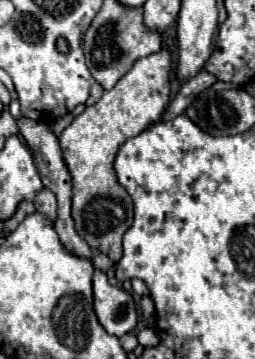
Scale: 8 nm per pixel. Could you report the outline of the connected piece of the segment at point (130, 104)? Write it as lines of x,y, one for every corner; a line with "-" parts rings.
167,50
137,60
133,68
111,90
103,92
97,104
87,106
85,112
79,114
59,136
63,160
71,174
72,218
75,220
75,230
93,250
97,248
97,252
107,254
113,262
121,258
121,238
133,222
133,202
129,202
129,194
125,194
125,190
117,186
113,174
113,158
117,156
117,150
121,148
121,144
125,144
125,140
141,134
141,130
145,130
151,122
157,122
161,118
169,102
169,74
171,74
171,54

